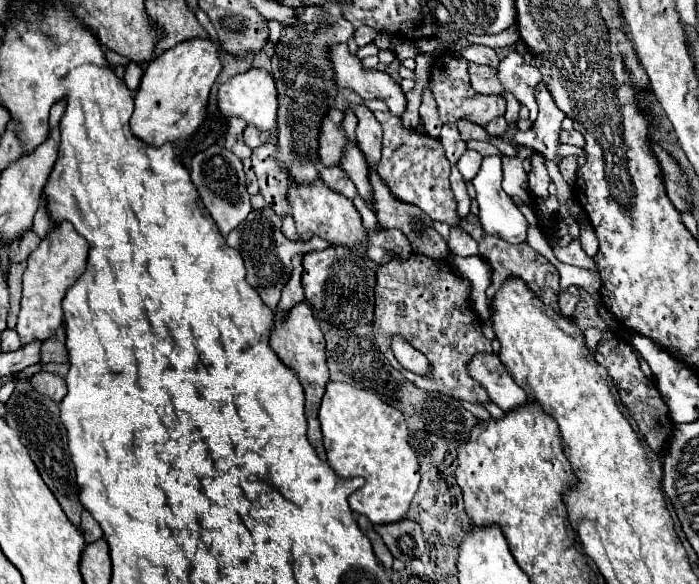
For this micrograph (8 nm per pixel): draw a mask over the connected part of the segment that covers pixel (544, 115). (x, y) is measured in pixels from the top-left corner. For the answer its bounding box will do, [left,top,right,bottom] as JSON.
[512,83,565,163]

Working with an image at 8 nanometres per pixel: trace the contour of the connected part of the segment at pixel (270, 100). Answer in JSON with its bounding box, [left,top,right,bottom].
[217,69,277,131]

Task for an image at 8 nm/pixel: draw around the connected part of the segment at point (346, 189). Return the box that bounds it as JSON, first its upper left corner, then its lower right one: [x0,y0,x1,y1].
[321,167,357,199]

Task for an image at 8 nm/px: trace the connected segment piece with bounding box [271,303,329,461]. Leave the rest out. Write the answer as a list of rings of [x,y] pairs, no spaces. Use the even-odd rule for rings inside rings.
[[[299,303],[297,307],[293,307],[293,311],[289,311],[289,315],[285,317],[283,323],[275,321],[275,329],[273,329],[273,335],[271,335],[271,349],[279,355],[279,359],[291,371],[295,371],[295,375],[301,381],[301,387],[305,391],[305,415],[307,415],[307,425],[309,425],[309,443],[315,447],[317,455],[323,461],[327,461],[323,441],[321,441],[317,411],[319,411],[319,403],[321,403],[325,385],[329,381],[329,371],[327,371],[327,363],[325,363],[325,339],[323,339],[323,333],[319,329],[309,305]]]

